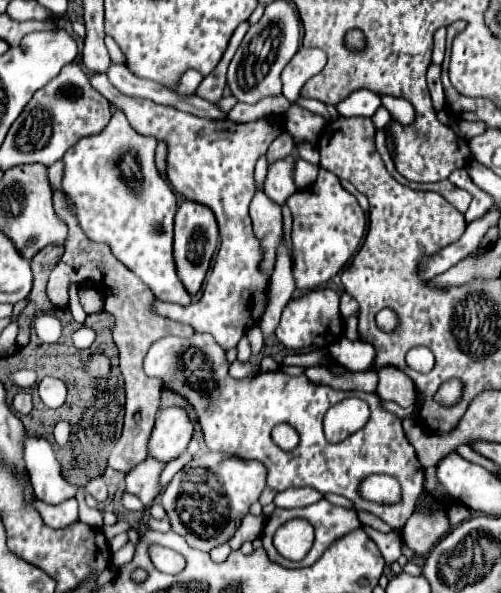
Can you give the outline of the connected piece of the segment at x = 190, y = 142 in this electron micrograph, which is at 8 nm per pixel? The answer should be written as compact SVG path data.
M91 75L89 81L117 109L125 111L135 131L167 141L167 177L173 189L191 201L211 207L219 223L221 247L201 299L197 303L191 303L189 307L161 303L159 299L155 299L153 311L177 323L191 325L199 333L211 333L215 341L225 349L235 347L243 333L255 323L247 321L247 315L251 313L251 319L259 319L267 303L267 283L258 269L263 258L263 248L253 232L249 205L256 192L256 162L261 155L267 153L271 139L275 139L279 131L285 131L283 123L279 121L281 117L257 119L253 123L211 121L177 111L173 107L151 103L149 99L127 97L115 91L115 87L107 81L107 75Z

